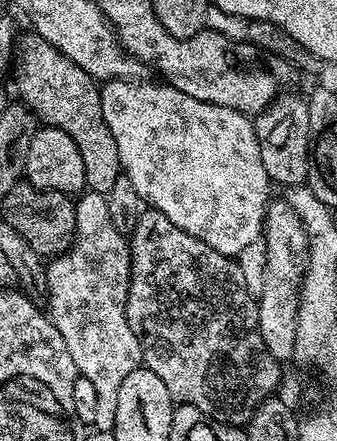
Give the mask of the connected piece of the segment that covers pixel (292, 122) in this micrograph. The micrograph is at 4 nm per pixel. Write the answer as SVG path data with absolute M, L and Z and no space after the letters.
M284 97L272 102L263 113L255 118L258 147L262 151L262 167L266 167L269 182L287 187L300 187L310 177L310 111L308 102L301 97Z

